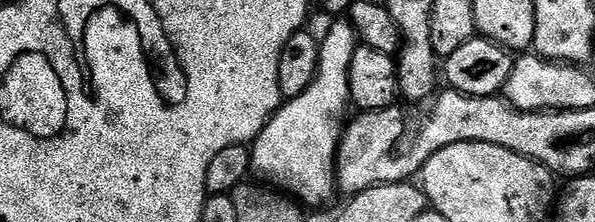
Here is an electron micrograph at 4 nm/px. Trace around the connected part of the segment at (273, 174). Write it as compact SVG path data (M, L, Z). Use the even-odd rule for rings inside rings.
M345 18L334 19L332 23L325 37L322 35L319 40L319 70L311 86L295 99L285 100L251 144L256 175L258 172L266 176L270 185L296 198L302 205L325 204L335 193L337 148L347 120L345 107L348 109L351 104L349 75L351 58L359 47L357 31Z

